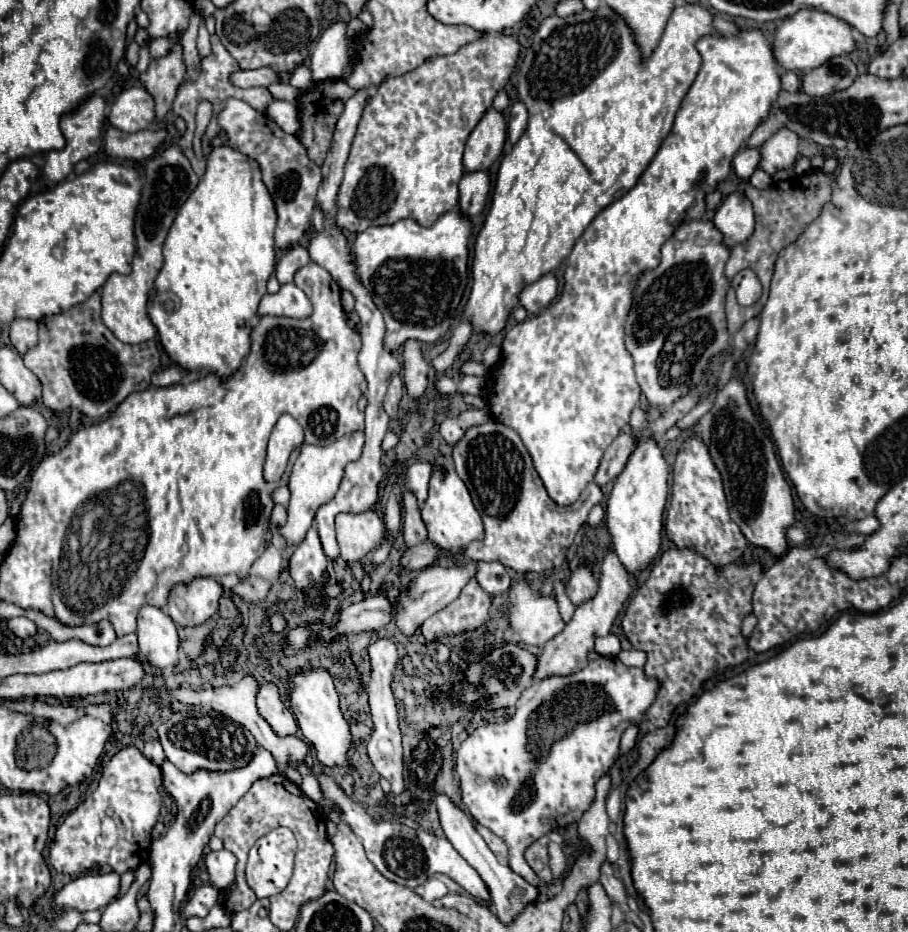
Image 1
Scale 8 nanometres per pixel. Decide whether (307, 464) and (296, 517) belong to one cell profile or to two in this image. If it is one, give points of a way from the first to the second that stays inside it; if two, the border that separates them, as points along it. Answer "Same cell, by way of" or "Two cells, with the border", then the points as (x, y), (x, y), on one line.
Same cell, by way of (304, 491)

